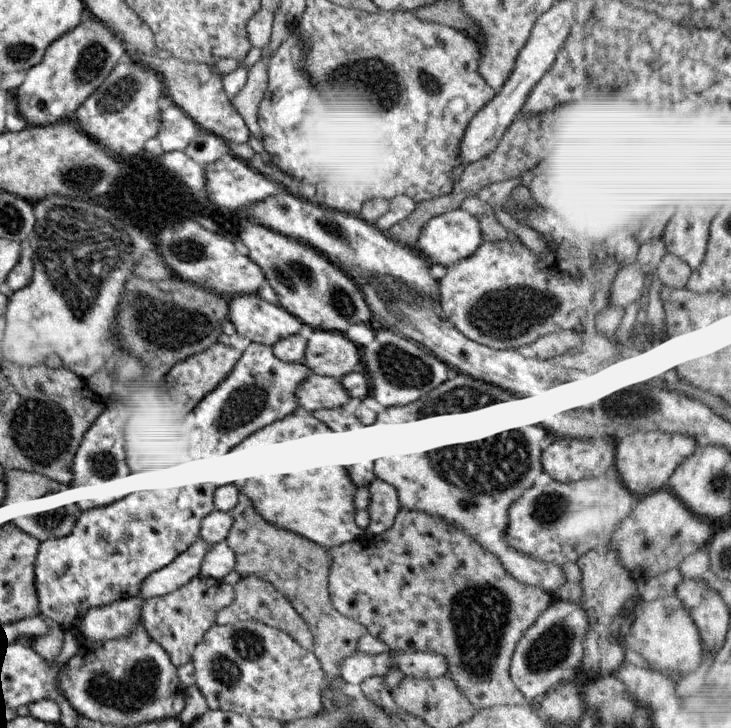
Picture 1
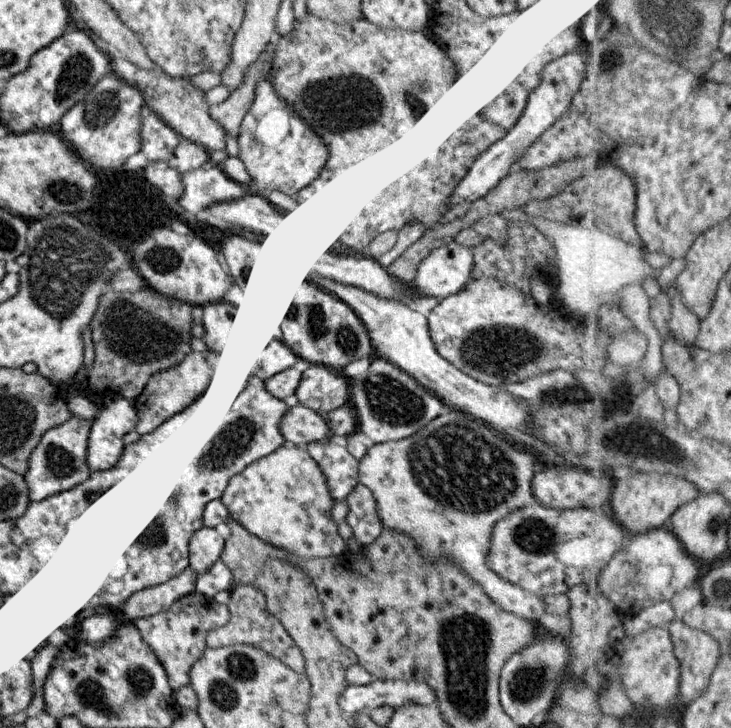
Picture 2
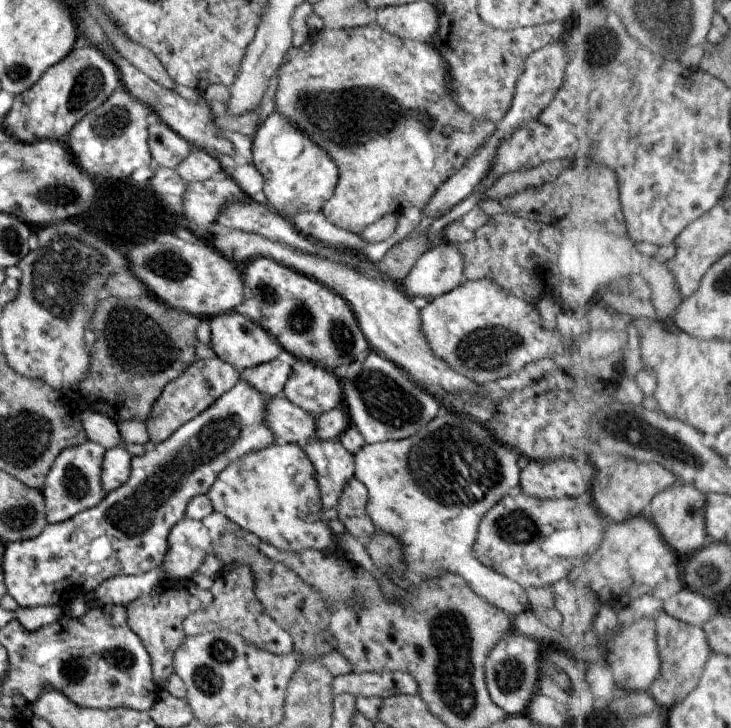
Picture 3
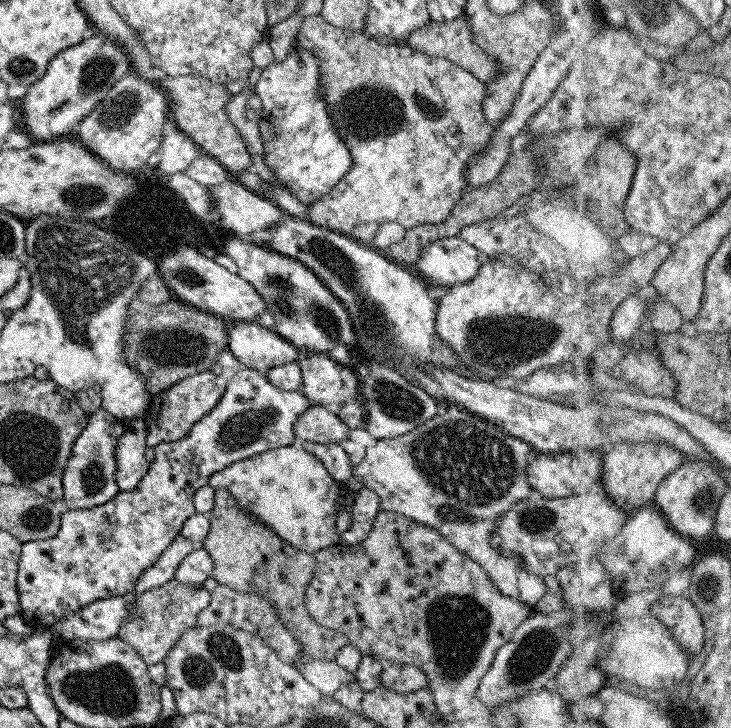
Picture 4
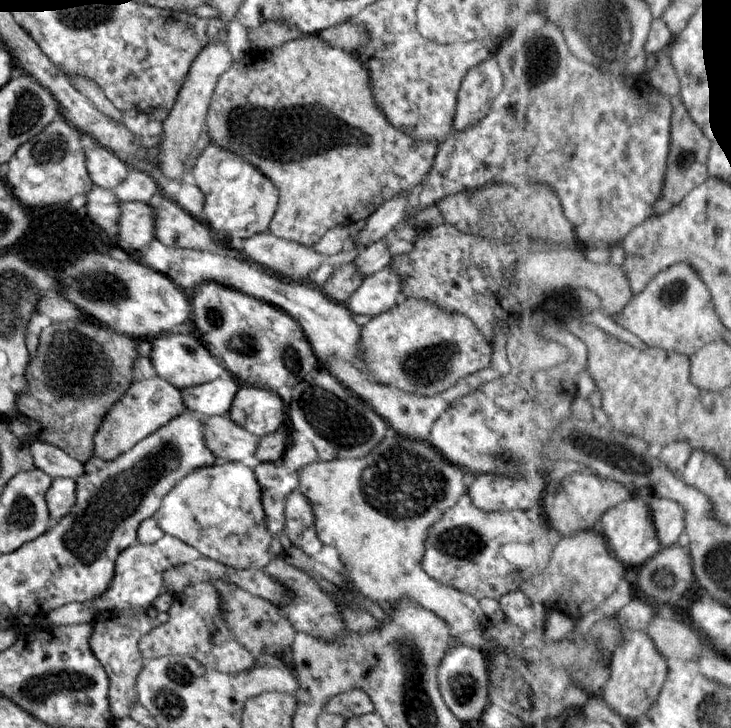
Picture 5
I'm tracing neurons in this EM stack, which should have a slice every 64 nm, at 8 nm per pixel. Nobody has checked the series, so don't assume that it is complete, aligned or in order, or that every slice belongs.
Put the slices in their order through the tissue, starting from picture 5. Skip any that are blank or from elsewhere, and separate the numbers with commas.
5, 3, 2, 1, 4

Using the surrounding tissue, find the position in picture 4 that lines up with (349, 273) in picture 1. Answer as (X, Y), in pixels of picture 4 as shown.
(341, 297)

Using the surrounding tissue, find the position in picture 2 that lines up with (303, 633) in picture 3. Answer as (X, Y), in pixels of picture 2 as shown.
(319, 647)

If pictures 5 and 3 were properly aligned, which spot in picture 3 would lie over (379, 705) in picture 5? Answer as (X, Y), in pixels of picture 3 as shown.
(420, 689)

